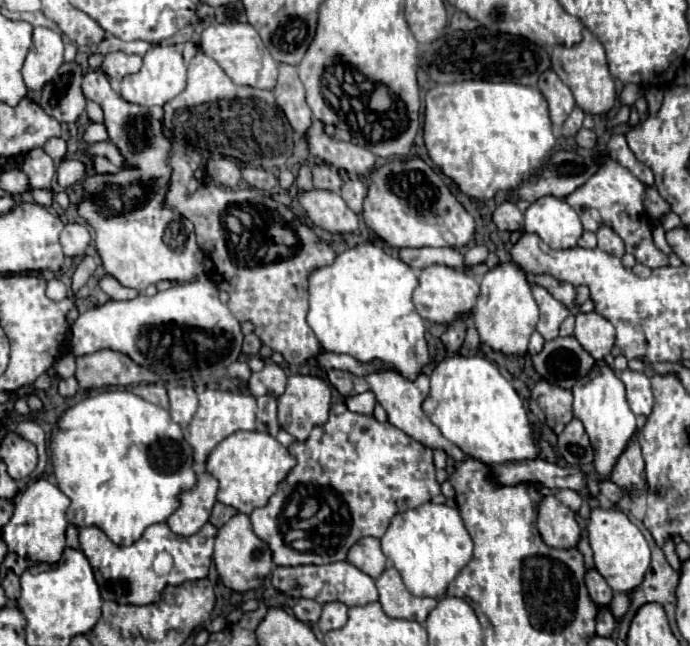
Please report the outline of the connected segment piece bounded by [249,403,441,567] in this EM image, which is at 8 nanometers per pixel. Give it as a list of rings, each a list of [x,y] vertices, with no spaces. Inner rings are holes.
[[[345,403],[333,405],[327,423],[317,425],[305,441],[291,443],[289,453],[297,459],[297,465],[279,483],[269,503],[249,515],[255,535],[271,547],[273,561],[279,567],[343,561],[349,547],[361,537],[383,537],[393,515],[419,507],[441,493],[441,485],[435,479],[433,449],[411,439],[391,423],[379,423],[375,417],[351,413]]]

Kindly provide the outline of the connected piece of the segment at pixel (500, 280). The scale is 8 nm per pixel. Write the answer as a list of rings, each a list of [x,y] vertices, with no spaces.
[[[513,261],[499,263],[481,277],[481,293],[471,311],[471,319],[481,335],[481,341],[503,355],[523,357],[535,325],[539,321],[539,307],[533,299],[527,273]]]

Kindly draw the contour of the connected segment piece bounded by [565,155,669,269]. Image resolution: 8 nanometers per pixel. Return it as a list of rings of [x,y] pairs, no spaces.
[[[603,155],[603,157],[605,157],[605,165],[601,165],[601,169],[597,169],[597,173],[593,177],[589,177],[589,181],[585,185],[581,185],[581,189],[575,189],[569,197],[565,197],[565,201],[581,217],[583,229],[597,231],[599,225],[605,223],[617,231],[617,235],[625,241],[625,251],[631,253],[639,263],[643,263],[651,269],[669,265],[667,255],[655,247],[653,237],[651,237],[649,217],[643,207],[645,185],[639,179],[635,179],[629,173],[629,169],[617,165],[617,161],[613,161],[607,155]]]

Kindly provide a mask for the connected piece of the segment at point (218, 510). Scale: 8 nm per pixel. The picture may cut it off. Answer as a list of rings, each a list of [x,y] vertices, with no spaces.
[[[215,503],[215,507],[213,507],[213,511],[211,511],[211,517],[209,517],[209,521],[219,529],[221,525],[225,525],[233,515],[237,513],[237,509],[233,509],[233,507],[229,507],[229,505],[221,505],[221,503]]]

